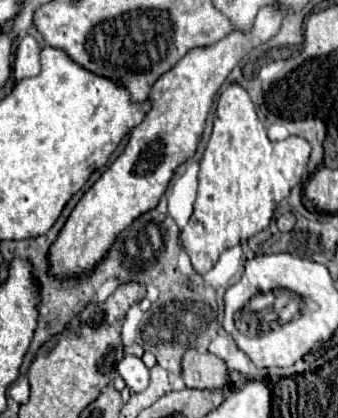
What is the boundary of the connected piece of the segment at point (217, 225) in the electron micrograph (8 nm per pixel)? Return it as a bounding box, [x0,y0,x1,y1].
[181,83,311,275]

